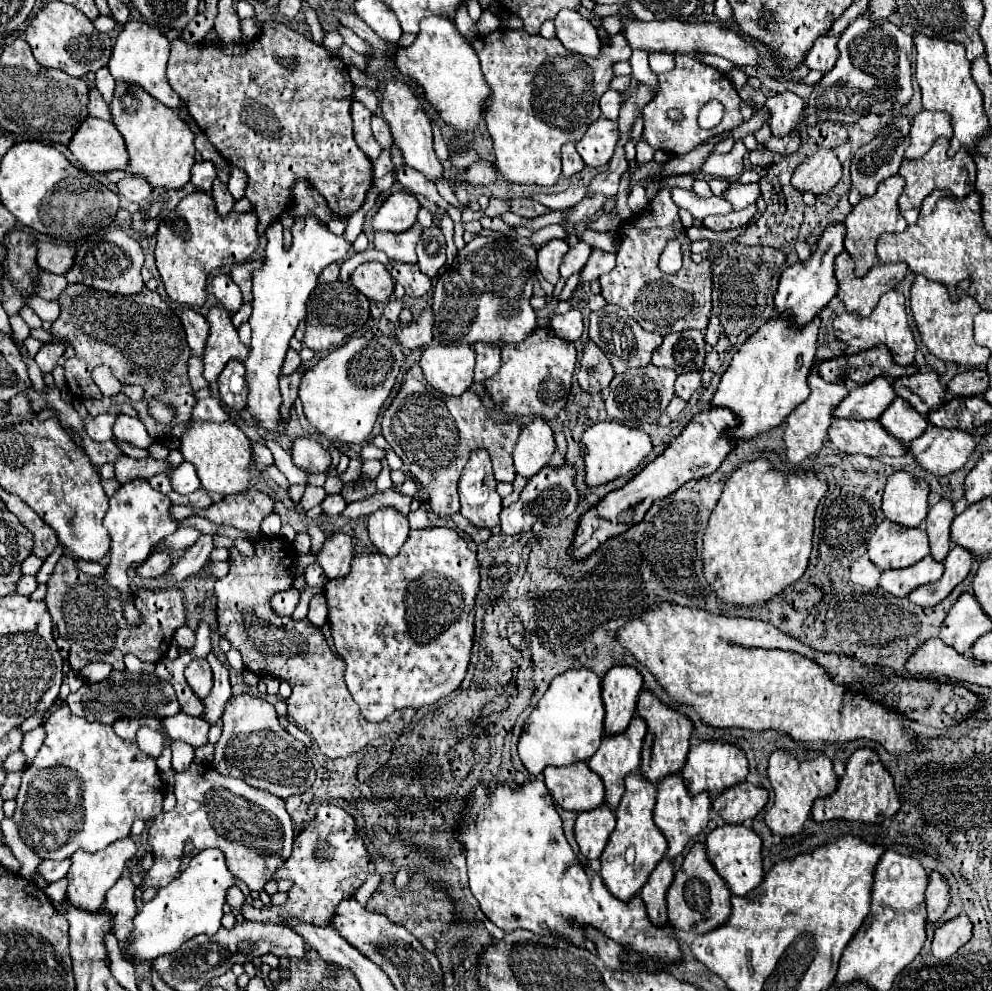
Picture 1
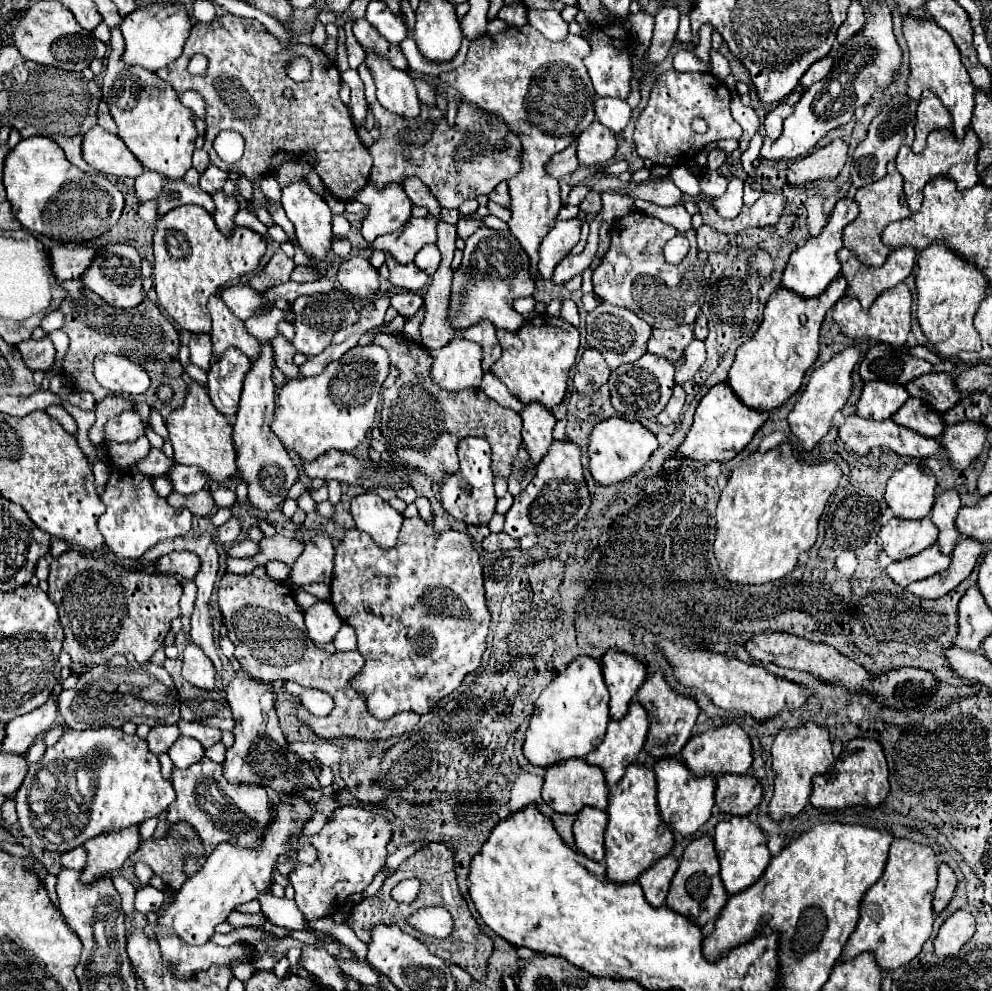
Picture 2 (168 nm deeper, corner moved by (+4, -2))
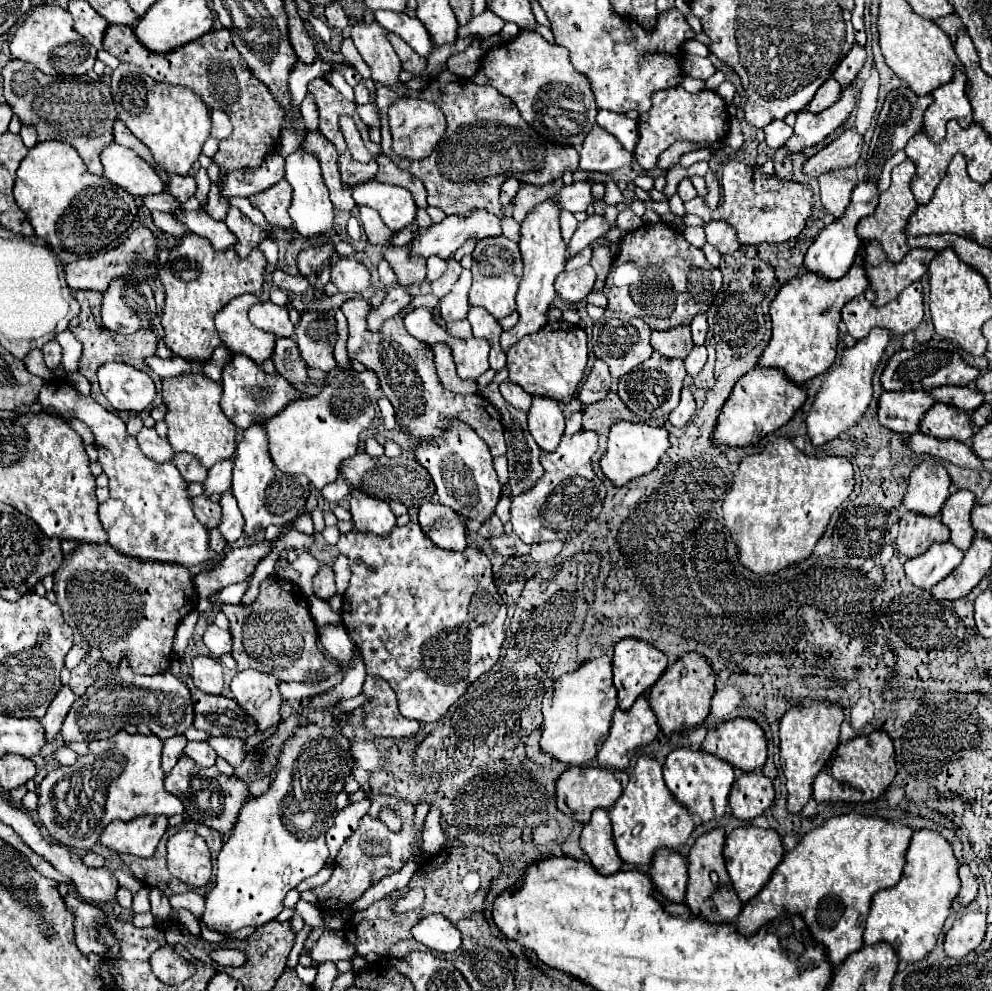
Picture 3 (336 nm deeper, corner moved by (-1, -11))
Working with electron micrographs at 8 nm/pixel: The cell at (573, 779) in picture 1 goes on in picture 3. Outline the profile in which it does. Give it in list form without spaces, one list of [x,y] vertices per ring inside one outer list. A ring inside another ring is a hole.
[[[572,766],[570,770],[566,770],[560,776],[556,788],[558,788],[558,808],[582,824],[586,824],[590,820],[592,810],[596,810],[596,808],[608,810],[622,794],[622,786],[612,770],[590,768],[590,766]]]

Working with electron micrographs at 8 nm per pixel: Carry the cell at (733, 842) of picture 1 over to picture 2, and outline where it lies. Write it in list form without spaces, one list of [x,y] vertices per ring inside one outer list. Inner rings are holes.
[[[731,817],[729,821],[721,821],[715,827],[713,841],[715,841],[719,865],[721,865],[721,879],[729,895],[741,893],[747,887],[751,887],[763,875],[765,867],[771,861],[763,831],[755,823],[751,823],[747,817]]]

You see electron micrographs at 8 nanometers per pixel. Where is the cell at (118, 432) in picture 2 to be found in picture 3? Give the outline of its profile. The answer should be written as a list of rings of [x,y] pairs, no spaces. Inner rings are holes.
[[[142,428],[140,434],[136,436],[136,440],[138,440],[140,450],[142,450],[148,458],[152,458],[152,460],[168,462],[168,460],[172,460],[174,454],[176,454],[176,452],[170,448],[168,438],[160,438],[154,428]]]

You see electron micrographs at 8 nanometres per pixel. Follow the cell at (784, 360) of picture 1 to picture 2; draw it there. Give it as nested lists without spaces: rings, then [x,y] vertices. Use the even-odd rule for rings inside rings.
[[[837,277],[823,295],[813,299],[803,299],[785,289],[777,289],[773,297],[769,297],[763,323],[759,325],[753,339],[737,349],[733,367],[727,377],[729,387],[741,399],[741,403],[755,411],[771,413],[799,391],[805,371],[819,355],[819,327],[823,317],[845,295],[845,287],[847,281]]]

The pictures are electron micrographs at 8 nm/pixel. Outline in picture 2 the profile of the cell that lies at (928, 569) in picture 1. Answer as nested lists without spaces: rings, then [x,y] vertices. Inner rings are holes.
[[[931,545],[929,549],[913,555],[911,559],[893,561],[891,565],[887,565],[885,571],[889,579],[893,579],[893,583],[907,587],[913,581],[921,581],[921,579],[927,579],[931,575],[945,571],[949,567],[949,561],[951,559],[943,555],[937,545]]]

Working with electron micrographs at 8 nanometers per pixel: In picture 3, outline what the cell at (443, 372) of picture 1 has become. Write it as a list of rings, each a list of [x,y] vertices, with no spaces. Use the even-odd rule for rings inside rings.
[[[440,328],[438,342],[446,344],[452,348],[454,364],[458,368],[460,378],[472,378],[476,380],[482,376],[490,366],[488,366],[488,352],[490,352],[490,342],[488,340],[478,340],[478,338],[454,338],[450,336],[444,328]]]

